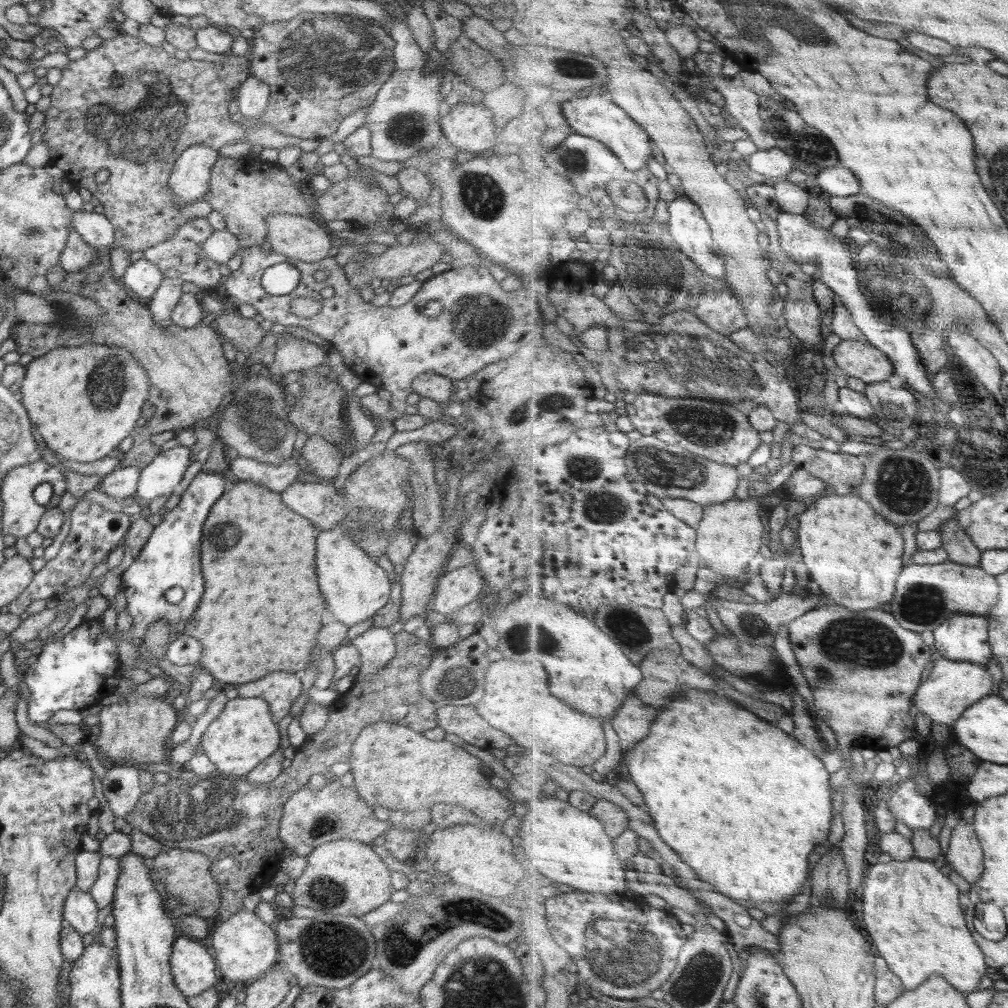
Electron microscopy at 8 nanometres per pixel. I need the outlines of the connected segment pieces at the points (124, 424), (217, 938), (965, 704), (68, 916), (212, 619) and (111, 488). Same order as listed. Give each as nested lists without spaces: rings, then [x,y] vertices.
[[[84,344],[75,347],[58,347],[50,352],[47,352],[44,356],[35,357],[25,368],[26,372],[24,378],[20,381],[21,387],[18,391],[21,403],[27,410],[31,423],[36,426],[36,430],[42,436],[43,444],[46,444],[50,450],[53,450],[58,456],[64,459],[70,459],[76,462],[94,462],[100,460],[110,454],[112,450],[128,436],[132,436],[134,430],[137,428],[136,420],[141,417],[141,412],[144,403],[149,398],[150,381],[146,370],[142,365],[139,365],[133,354],[124,347],[108,346],[101,344]]]
[[[242,909],[241,912],[229,916],[217,923],[212,929],[212,950],[216,954],[219,977],[231,987],[242,986],[262,978],[272,967],[279,965],[277,931],[273,925],[264,923],[255,912]]]
[[[939,657],[929,679],[920,686],[914,696],[914,701],[922,714],[936,722],[954,727],[968,708],[991,695],[994,684],[994,674],[986,666]]]
[[[72,889],[66,897],[63,920],[70,923],[82,936],[92,934],[99,927],[96,923],[98,906],[89,892]]]
[[[237,481],[234,487],[228,492],[223,492],[220,498],[214,503],[210,509],[208,518],[203,524],[202,538],[200,550],[202,550],[202,574],[206,580],[204,586],[204,594],[202,600],[198,604],[198,610],[195,610],[193,617],[184,624],[179,634],[192,636],[202,645],[202,658],[200,664],[204,666],[207,672],[216,678],[216,680],[226,683],[228,686],[242,685],[252,680],[258,680],[270,672],[276,670],[286,670],[286,672],[298,672],[302,668],[306,668],[306,664],[310,662],[310,650],[316,644],[318,638],[318,630],[322,626],[322,612],[326,608],[324,598],[318,590],[318,582],[316,582],[316,564],[314,564],[314,556],[316,556],[316,536],[314,536],[313,522],[308,522],[308,518],[302,518],[300,514],[292,512],[282,500],[281,493],[270,490],[265,486],[254,484],[250,481]]]
[[[137,466],[116,468],[104,476],[98,488],[108,496],[115,497],[119,501],[124,500],[136,494],[140,471]]]

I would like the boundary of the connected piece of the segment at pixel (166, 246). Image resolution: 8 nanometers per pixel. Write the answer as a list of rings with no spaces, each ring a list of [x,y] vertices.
[[[207,218],[192,220],[188,224],[182,224],[172,238],[147,248],[143,252],[143,258],[155,264],[166,278],[180,278],[184,284],[195,284],[202,293],[209,292],[217,287],[223,277],[219,271],[219,264],[203,249],[204,243],[213,232]]]

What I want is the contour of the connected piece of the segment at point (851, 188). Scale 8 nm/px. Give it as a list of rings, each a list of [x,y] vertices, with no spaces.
[[[840,164],[835,168],[824,170],[815,177],[816,190],[825,193],[828,196],[855,196],[862,192],[862,184],[858,176]]]

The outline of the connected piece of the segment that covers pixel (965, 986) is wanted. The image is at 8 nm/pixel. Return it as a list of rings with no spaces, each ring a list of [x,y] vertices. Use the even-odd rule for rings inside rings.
[[[916,856],[909,861],[893,859],[869,866],[863,888],[866,928],[880,954],[902,976],[906,988],[916,990],[936,974],[946,976],[958,990],[969,994],[988,974],[986,953],[968,928],[960,904],[960,888],[933,860]]]

